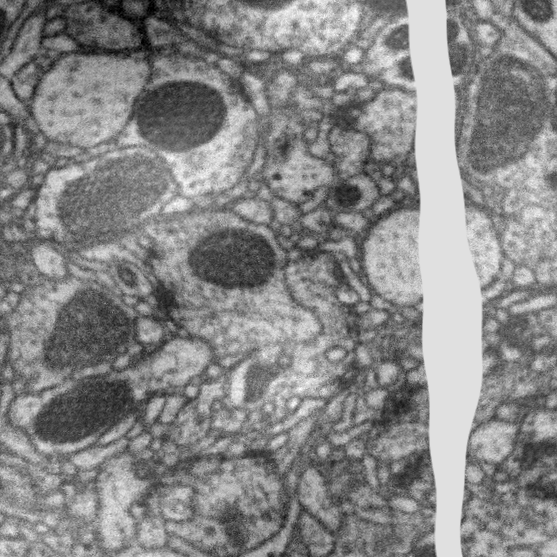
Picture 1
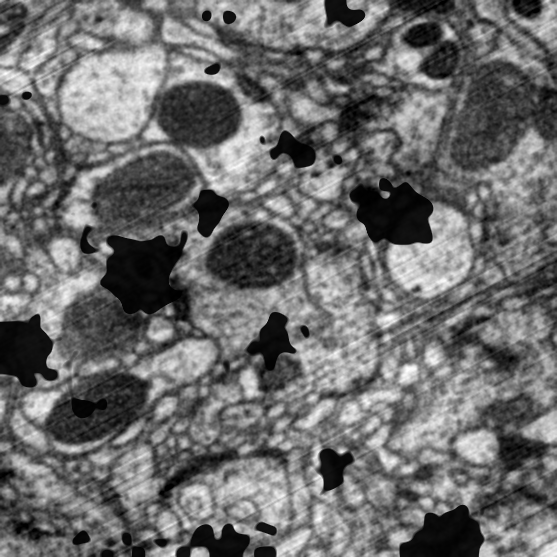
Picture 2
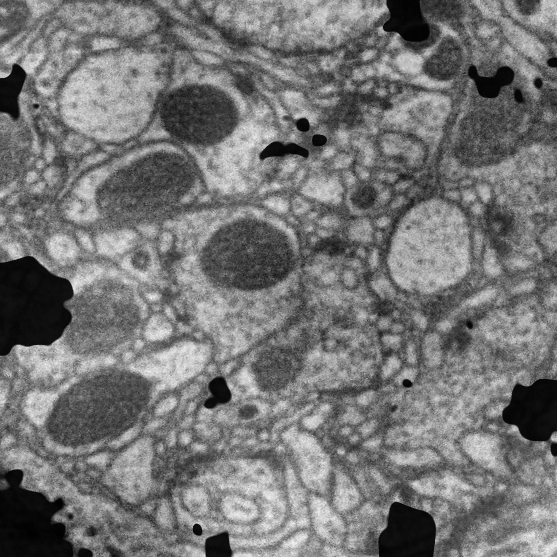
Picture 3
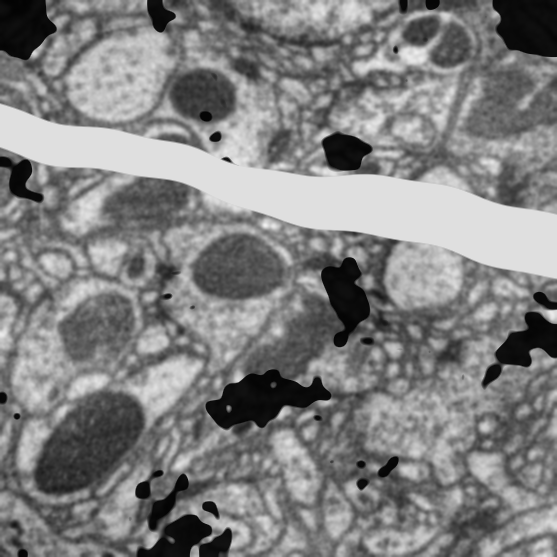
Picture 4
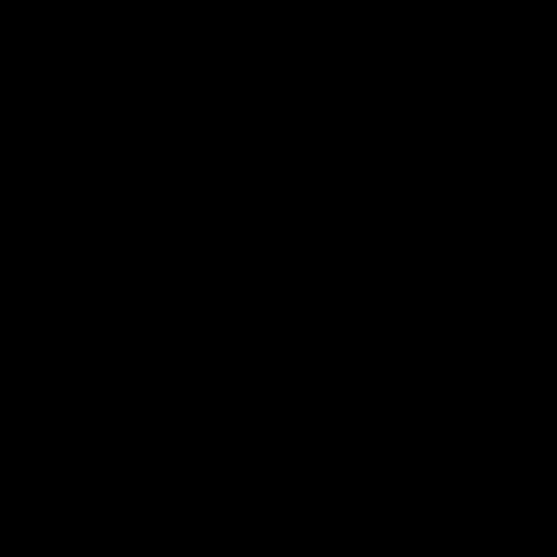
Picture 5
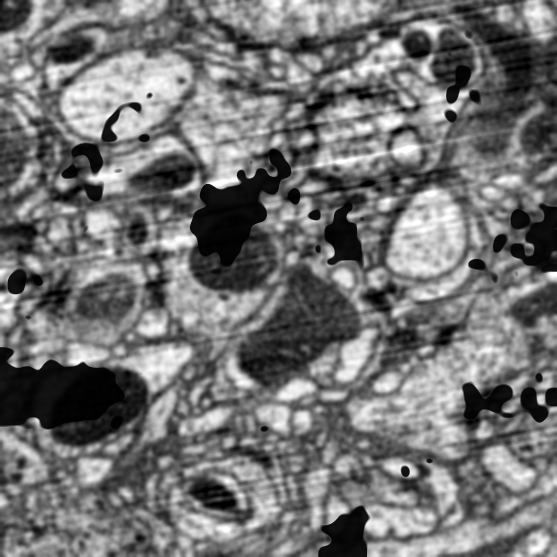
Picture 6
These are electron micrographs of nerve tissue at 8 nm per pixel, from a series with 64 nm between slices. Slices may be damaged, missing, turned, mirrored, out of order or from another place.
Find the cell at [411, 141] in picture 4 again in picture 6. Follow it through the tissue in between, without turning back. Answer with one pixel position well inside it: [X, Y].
[406, 148]

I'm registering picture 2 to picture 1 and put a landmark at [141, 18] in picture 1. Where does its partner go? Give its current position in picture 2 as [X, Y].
[154, 16]

